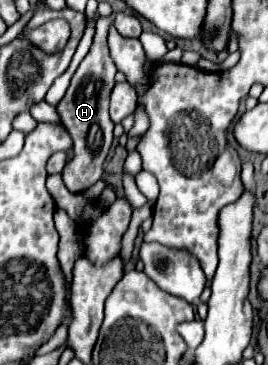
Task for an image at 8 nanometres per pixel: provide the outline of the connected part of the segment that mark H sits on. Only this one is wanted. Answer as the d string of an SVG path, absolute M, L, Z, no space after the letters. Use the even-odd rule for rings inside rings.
M111 16L97 20L93 46L89 54L83 58L83 62L79 64L79 70L73 74L67 94L57 104L57 112L69 136L73 138L73 150L75 150L75 158L63 170L63 182L71 194L85 192L101 178L103 162L113 142L113 122L109 118L109 96L111 96L111 88L115 86L117 68L107 48L109 26L111 26Z

